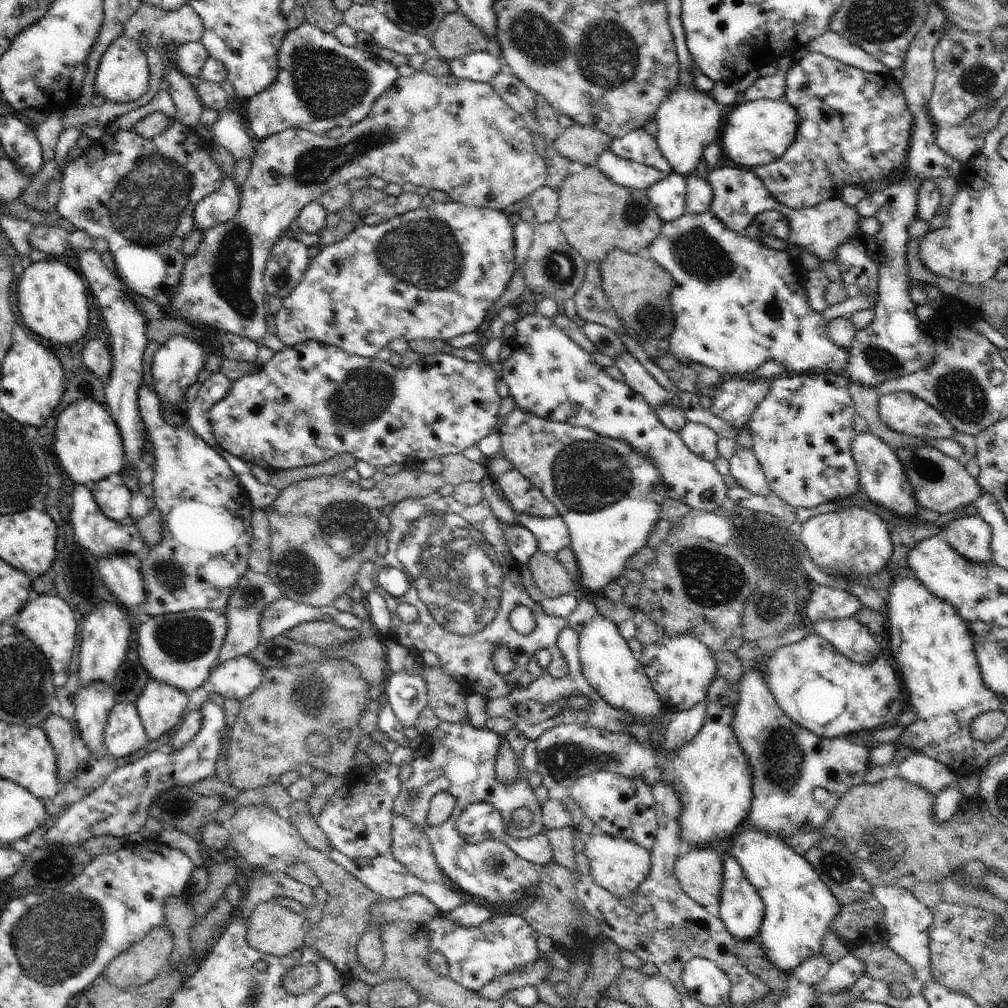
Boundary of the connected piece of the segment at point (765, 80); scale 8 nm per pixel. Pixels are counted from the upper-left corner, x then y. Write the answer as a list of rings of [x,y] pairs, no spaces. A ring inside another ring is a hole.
[[[784,56],[779,58],[778,71],[774,76],[758,77],[758,80],[744,90],[744,94],[740,97],[739,101],[747,103],[756,99],[772,99],[780,100],[784,97],[786,92],[786,72],[794,63],[792,56]]]

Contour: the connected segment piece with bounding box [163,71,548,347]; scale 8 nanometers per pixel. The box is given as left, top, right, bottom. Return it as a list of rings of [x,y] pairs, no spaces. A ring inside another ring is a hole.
[[[416,71],[408,77],[399,76],[396,78],[396,82],[376,99],[376,102],[372,104],[370,112],[360,122],[351,126],[340,138],[331,139],[325,134],[319,135],[314,134],[314,132],[308,132],[308,130],[300,130],[300,128],[288,128],[288,130],[284,130],[280,134],[274,134],[274,136],[270,136],[270,138],[266,138],[266,140],[259,143],[256,149],[256,158],[252,161],[250,176],[248,176],[248,180],[246,180],[241,188],[241,203],[236,216],[228,222],[220,224],[220,226],[214,226],[214,228],[203,232],[202,244],[198,246],[198,250],[196,250],[196,254],[192,258],[185,260],[184,272],[182,272],[182,278],[180,278],[180,286],[176,288],[176,294],[172,296],[168,310],[163,312],[163,314],[168,319],[185,320],[186,323],[190,323],[191,325],[206,324],[206,326],[210,326],[215,331],[224,330],[236,336],[248,338],[248,340],[256,342],[261,347],[263,346],[262,340],[264,340],[264,336],[268,334],[266,330],[268,309],[264,302],[268,294],[266,288],[264,288],[263,273],[266,270],[266,262],[268,262],[270,250],[280,240],[282,232],[286,228],[288,229],[290,222],[294,222],[297,218],[301,208],[304,208],[309,202],[316,200],[321,194],[328,192],[328,190],[334,188],[336,185],[352,180],[352,178],[369,179],[371,176],[378,176],[388,183],[392,182],[403,185],[406,182],[411,182],[412,184],[416,184],[416,186],[425,186],[428,190],[434,189],[445,192],[451,201],[459,202],[460,204],[504,211],[508,206],[512,206],[512,204],[528,198],[535,190],[546,184],[546,178],[548,178],[548,168],[546,166],[547,164],[543,161],[543,157],[534,148],[534,135],[527,128],[523,116],[520,116],[513,108],[510,108],[494,92],[490,83],[469,81],[452,74],[437,77],[428,74],[426,71]]]

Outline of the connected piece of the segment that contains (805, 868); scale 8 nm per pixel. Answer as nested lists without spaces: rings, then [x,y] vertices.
[[[746,830],[731,838],[728,849],[763,900],[765,913],[758,943],[778,970],[790,974],[806,958],[814,958],[818,954],[829,958],[829,965],[832,966],[844,956],[858,953],[859,948],[848,944],[830,928],[842,908],[840,900],[820,880],[806,858],[784,844],[780,836]]]

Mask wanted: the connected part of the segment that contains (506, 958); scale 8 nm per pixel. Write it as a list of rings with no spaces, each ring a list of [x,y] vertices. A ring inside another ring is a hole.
[[[496,912],[480,926],[464,928],[454,924],[446,915],[439,914],[424,924],[421,936],[430,938],[429,946],[444,955],[450,964],[449,976],[454,982],[471,991],[484,988],[490,980],[500,978],[508,972],[534,964],[541,954],[538,950],[537,933],[519,912],[502,914]]]

